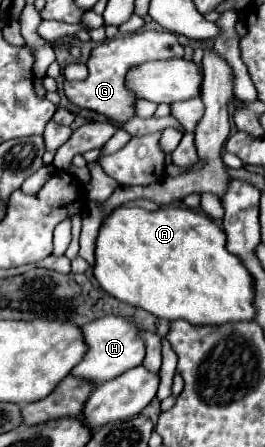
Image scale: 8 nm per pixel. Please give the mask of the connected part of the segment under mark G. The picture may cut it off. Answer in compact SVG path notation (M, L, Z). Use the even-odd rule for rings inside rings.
M141 30L135 34L127 34L121 38L113 38L113 40L105 40L103 44L99 44L97 48L91 50L89 60L87 60L87 78L81 82L73 82L73 80L65 80L63 82L63 92L67 96L67 100L71 104L75 104L77 108L85 108L85 110L93 110L97 114L107 116L111 122L123 126L123 122L127 122L131 116L135 116L135 102L137 96L127 96L127 72L131 66L139 66L143 62L151 62L151 60L167 60L167 58L183 58L185 50L177 40L177 34L173 32L155 32L155 30Z

